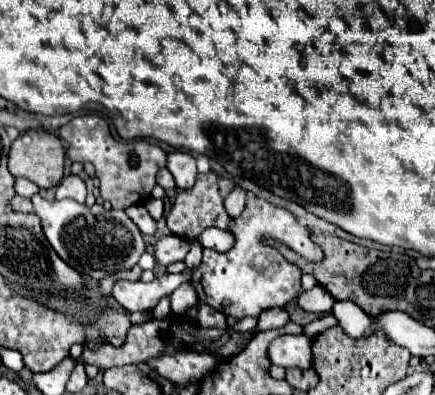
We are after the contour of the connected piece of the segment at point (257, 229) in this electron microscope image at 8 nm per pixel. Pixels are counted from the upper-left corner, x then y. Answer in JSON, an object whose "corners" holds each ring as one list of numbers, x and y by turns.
{"corners":[[250,198,246,202,244,212,234,218,232,234,236,236,236,244,226,254,203,249,202,264,192,272,190,282,198,288,200,302,238,320,244,316,260,316,260,312,274,306,286,306,300,294,302,270,296,264,290,264,274,246,268,244,268,240,286,244,306,260,320,262,324,258,320,246,310,240,308,228,300,226,294,214,276,208,262,198]]}

